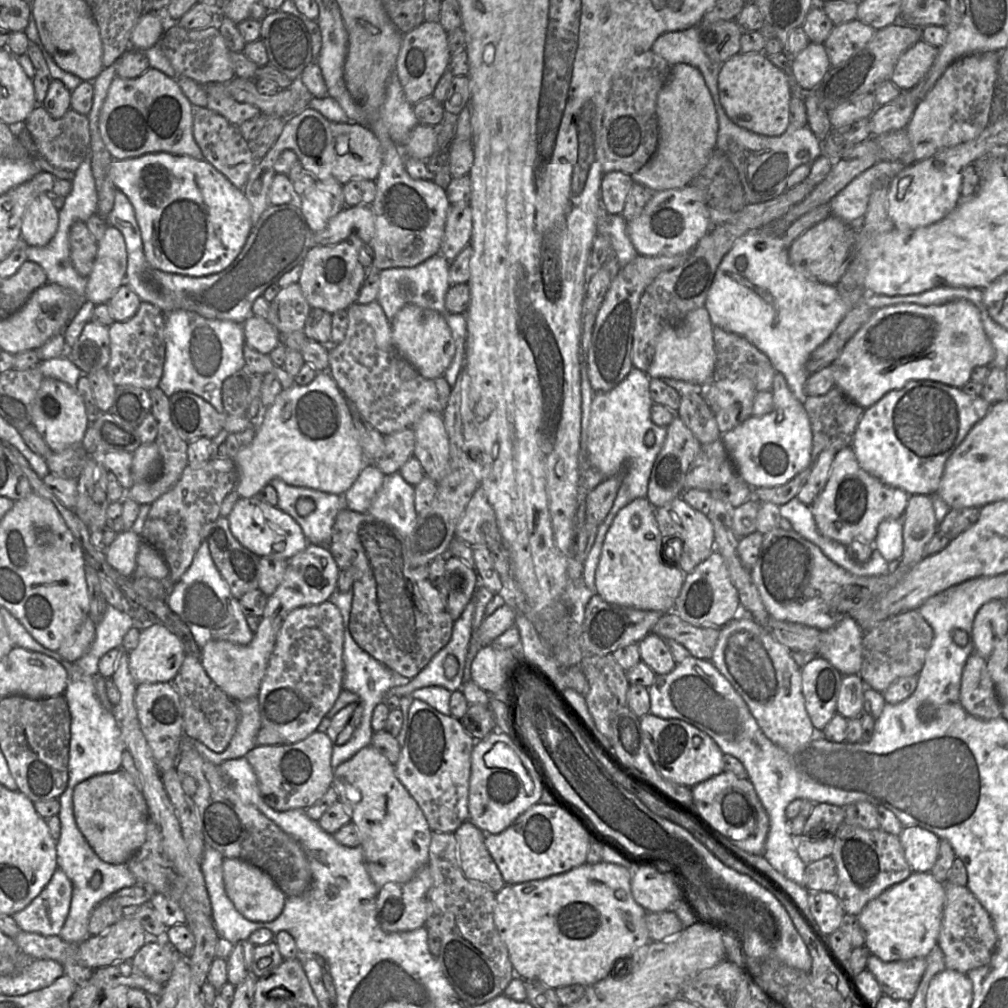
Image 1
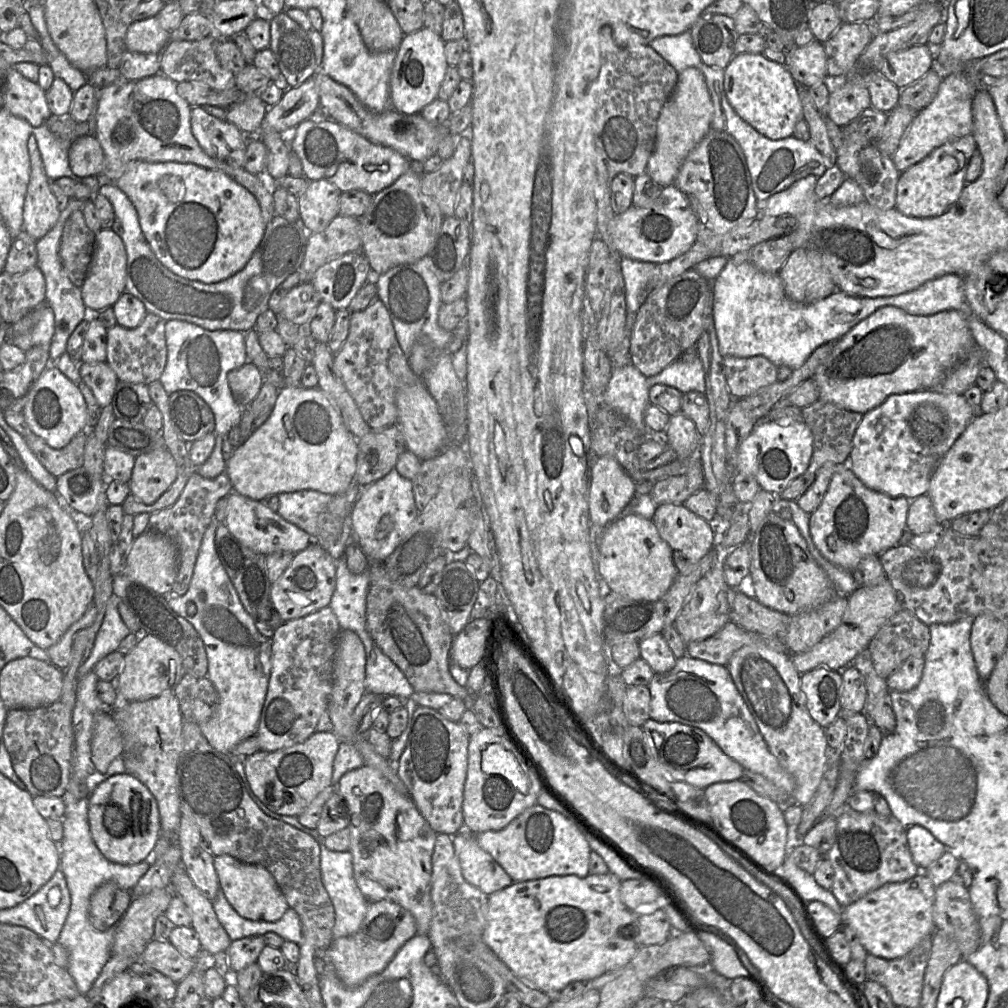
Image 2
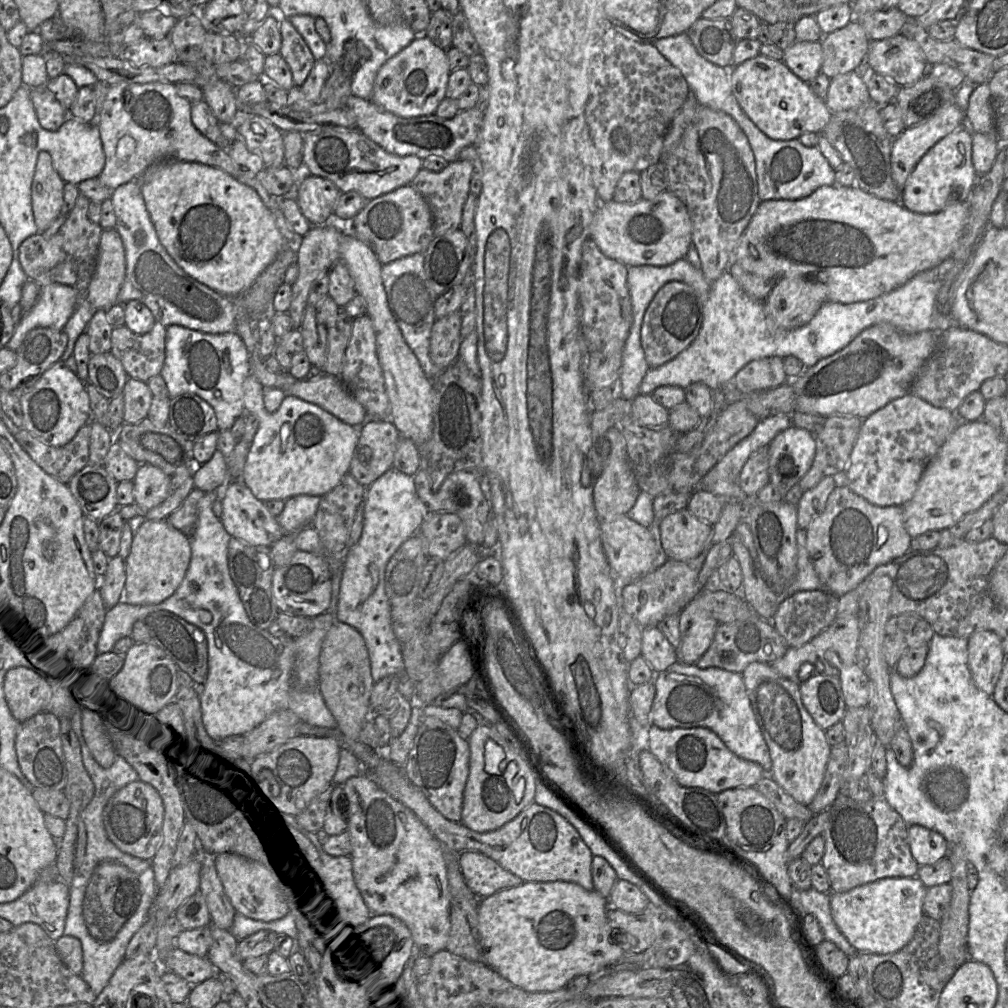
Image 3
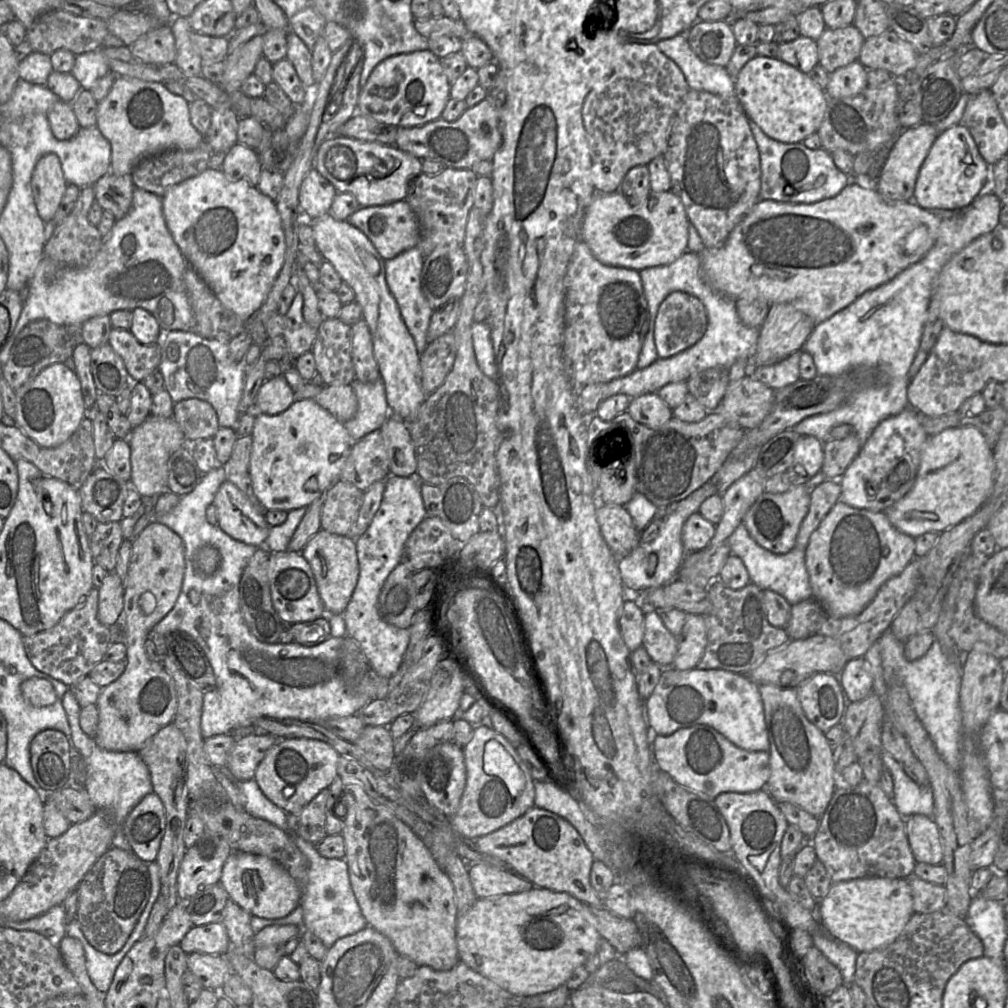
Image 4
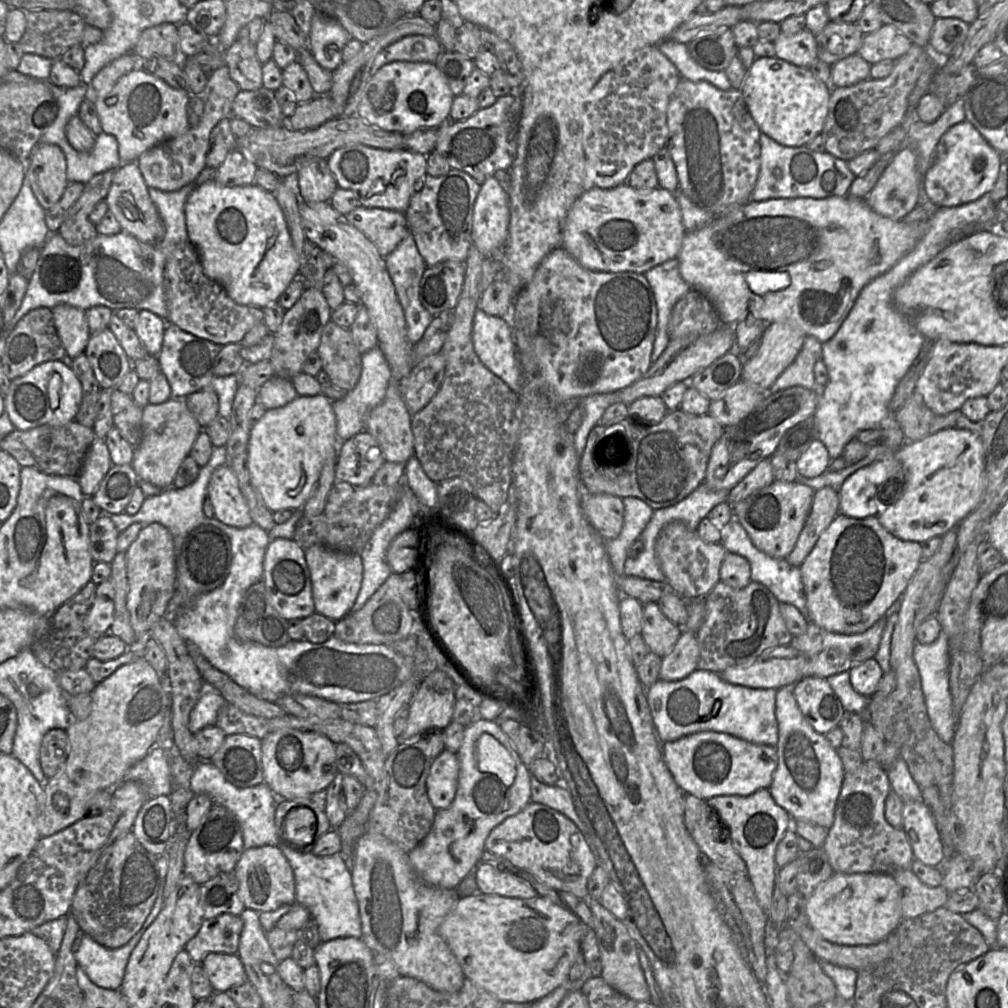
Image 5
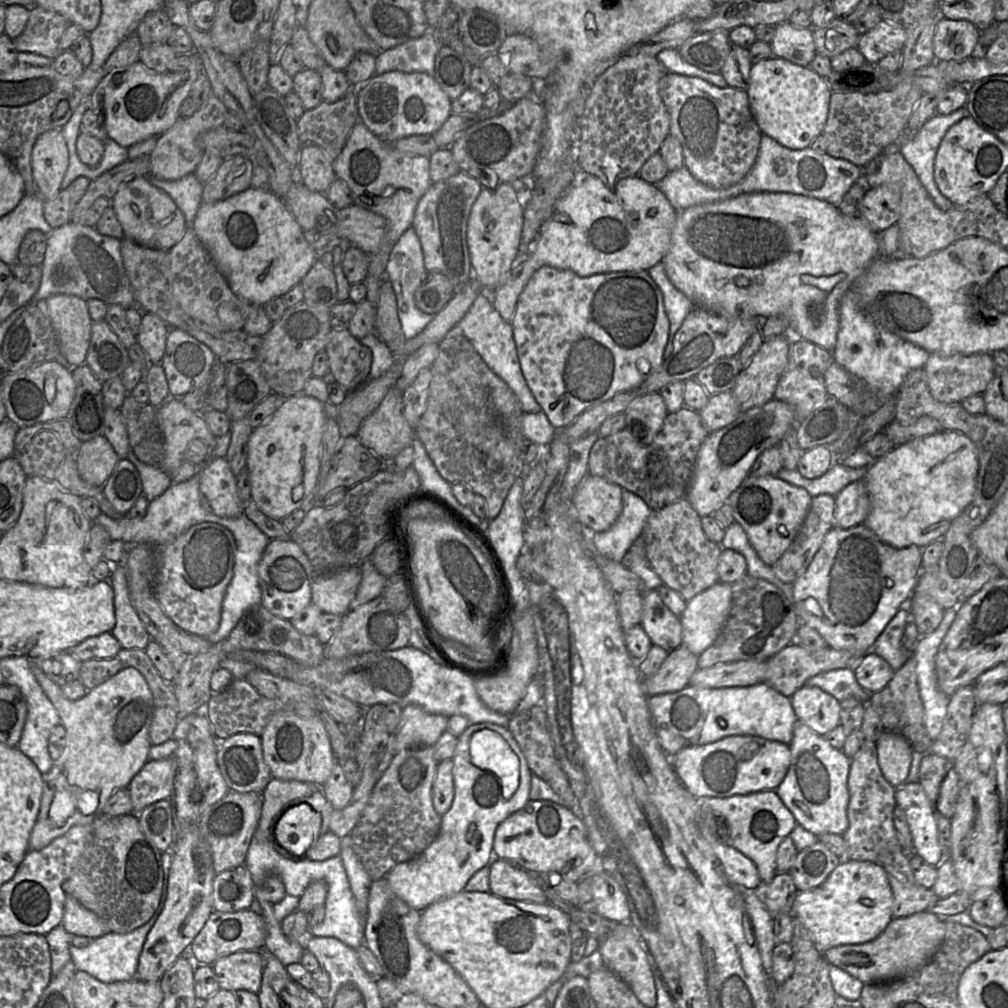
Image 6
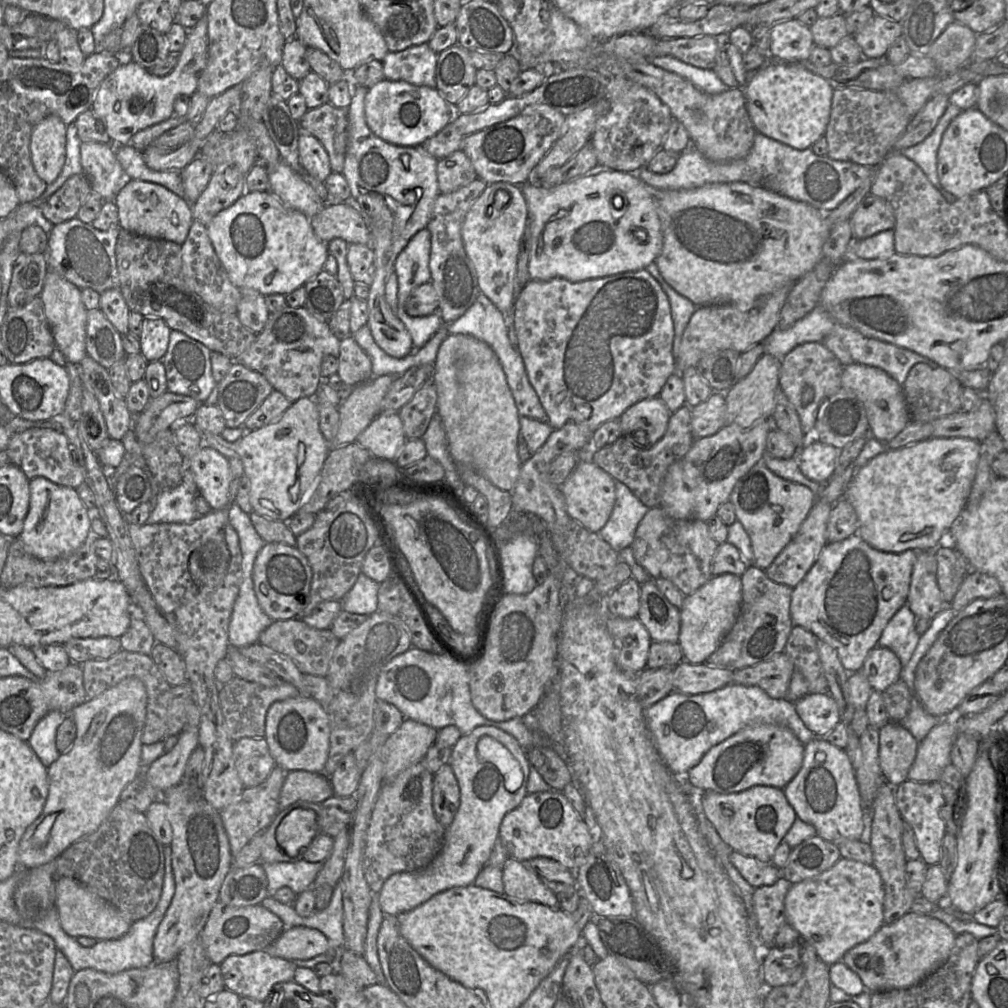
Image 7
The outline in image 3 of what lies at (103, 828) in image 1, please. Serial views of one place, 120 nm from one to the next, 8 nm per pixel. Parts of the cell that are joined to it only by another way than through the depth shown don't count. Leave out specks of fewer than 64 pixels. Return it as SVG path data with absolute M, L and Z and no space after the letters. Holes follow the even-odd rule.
M140 780L118 790L103 810L103 823L109 840L122 852L152 860L162 840L163 803L158 792Z

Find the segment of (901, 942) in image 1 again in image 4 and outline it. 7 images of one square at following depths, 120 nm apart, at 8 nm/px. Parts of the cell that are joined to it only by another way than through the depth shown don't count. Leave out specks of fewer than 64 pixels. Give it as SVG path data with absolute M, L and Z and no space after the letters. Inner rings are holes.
M864 877L836 882L824 898L816 900L817 921L821 928L858 953L893 943L914 914L911 888L906 878Z

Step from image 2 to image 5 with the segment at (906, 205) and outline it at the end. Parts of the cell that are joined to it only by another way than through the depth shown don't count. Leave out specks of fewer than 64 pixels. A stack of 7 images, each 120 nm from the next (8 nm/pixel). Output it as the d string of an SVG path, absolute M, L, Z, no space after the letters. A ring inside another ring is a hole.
M964 120L949 128L940 138L933 164L924 176L925 192L940 207L955 207L975 201L991 192L1001 166L1005 166L1005 159L1006 153L1002 156L968 120Z

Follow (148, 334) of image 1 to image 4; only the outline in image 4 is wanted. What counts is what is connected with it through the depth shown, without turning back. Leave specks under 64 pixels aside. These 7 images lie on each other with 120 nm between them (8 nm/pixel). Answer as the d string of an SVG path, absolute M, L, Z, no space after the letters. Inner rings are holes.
M112 328L108 343L122 357L129 378L133 382L142 382L160 365L160 340L151 344L142 344L129 330Z

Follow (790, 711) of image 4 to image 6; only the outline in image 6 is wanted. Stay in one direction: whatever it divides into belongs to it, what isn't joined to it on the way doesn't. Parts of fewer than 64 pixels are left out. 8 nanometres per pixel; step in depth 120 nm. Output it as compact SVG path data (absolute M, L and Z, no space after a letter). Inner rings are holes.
M800 720L794 724L789 748L790 766L782 783L775 790L777 795L791 811L797 824L815 836L827 833L843 835L849 826L847 808L851 759Z

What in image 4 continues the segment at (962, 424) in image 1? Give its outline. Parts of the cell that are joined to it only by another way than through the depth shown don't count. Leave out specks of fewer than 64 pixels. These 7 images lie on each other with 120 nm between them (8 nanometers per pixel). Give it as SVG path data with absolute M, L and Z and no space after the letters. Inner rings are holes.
M911 407L881 421L845 470L840 482L840 500L851 507L874 512L884 511L899 501L915 483L922 449L928 438L919 413Z

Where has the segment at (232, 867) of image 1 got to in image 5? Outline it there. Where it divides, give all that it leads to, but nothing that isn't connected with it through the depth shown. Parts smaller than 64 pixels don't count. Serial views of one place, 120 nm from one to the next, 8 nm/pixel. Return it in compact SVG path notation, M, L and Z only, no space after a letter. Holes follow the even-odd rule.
M262 846L244 849L234 873L239 882L238 895L246 908L257 912L274 911L295 902L293 870L279 846Z

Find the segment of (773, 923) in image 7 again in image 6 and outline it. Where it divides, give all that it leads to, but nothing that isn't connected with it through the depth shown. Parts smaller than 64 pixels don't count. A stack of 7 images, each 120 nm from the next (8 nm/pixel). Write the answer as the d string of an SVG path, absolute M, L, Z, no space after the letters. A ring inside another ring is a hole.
M777 872L769 884L761 883L754 890L772 917L780 913L791 914L798 890L789 872Z

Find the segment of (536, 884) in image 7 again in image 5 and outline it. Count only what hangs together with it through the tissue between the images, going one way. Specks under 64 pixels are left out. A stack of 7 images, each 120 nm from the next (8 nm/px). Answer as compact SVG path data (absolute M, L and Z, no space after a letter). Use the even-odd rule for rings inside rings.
M490 863L478 864L474 873L480 893L521 899L530 899L539 895L525 880L501 871Z

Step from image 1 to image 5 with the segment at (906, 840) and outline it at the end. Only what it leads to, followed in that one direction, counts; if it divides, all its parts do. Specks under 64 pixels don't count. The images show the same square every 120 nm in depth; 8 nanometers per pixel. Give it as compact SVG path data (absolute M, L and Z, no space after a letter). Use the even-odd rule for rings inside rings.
M904 801L903 830L912 848L914 859L941 869L945 846L929 808L923 801Z

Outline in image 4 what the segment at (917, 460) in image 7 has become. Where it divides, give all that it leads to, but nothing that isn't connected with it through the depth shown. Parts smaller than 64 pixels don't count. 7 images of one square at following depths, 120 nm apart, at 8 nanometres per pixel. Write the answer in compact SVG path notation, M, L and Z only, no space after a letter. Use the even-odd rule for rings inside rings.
M973 426L947 428L928 438L922 449L912 489L884 512L894 527L913 538L927 532L942 533L972 516L990 498L994 471L993 449L978 428Z

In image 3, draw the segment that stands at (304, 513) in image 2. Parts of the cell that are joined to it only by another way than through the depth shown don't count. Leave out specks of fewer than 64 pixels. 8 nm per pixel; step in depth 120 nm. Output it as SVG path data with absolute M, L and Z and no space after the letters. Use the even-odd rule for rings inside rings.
M298 495L284 501L284 508L276 518L285 534L296 533L310 526L315 517L321 497Z

